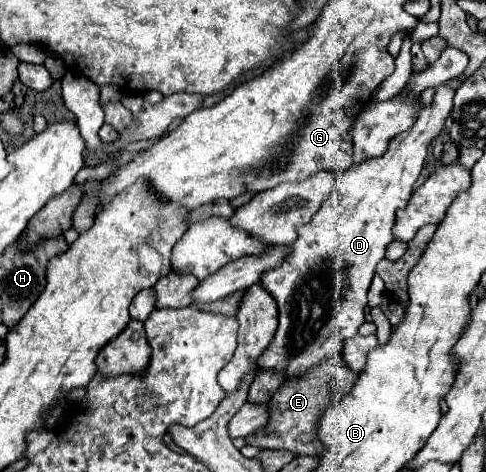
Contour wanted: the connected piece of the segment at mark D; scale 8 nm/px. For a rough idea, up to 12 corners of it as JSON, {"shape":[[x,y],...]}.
{"shape":[[456,89],[354,163],[260,285],[260,369],[296,377],[364,323],[396,209]]}

